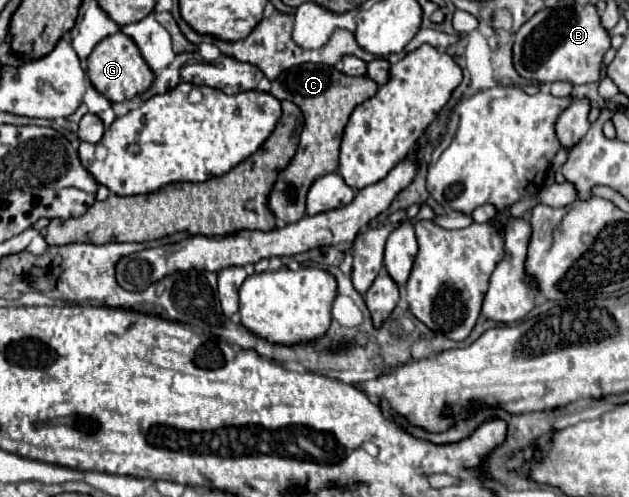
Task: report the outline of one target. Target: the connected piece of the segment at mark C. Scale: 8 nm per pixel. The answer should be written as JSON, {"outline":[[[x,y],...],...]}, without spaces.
{"outline":[[[301,64],[293,66],[277,76],[277,80],[271,82],[271,94],[277,100],[291,100],[297,104],[305,116],[305,124],[299,136],[299,148],[295,156],[291,158],[291,164],[283,172],[279,172],[271,196],[269,196],[269,208],[277,220],[283,220],[287,224],[293,224],[305,216],[305,196],[311,188],[311,184],[329,172],[335,172],[339,166],[339,144],[343,136],[343,128],[361,102],[369,100],[377,92],[377,84],[365,76],[353,78],[345,76],[333,66],[325,64]]]}

